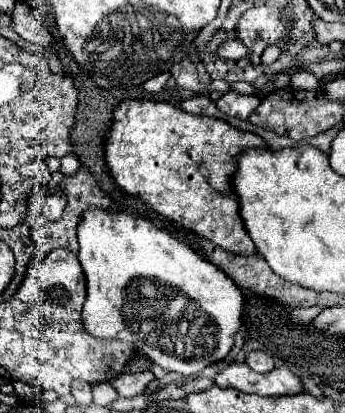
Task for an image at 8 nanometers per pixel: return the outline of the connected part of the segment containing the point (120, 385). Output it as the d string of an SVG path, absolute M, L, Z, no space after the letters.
M150 371L144 373L134 373L134 375L118 375L114 379L110 379L110 385L114 385L114 389L118 391L120 397L136 397L138 393L142 393L142 389L154 379L154 375Z

